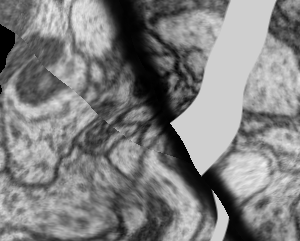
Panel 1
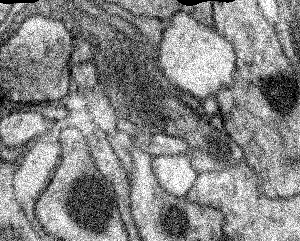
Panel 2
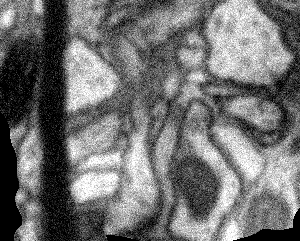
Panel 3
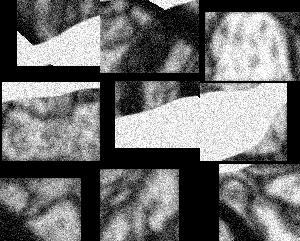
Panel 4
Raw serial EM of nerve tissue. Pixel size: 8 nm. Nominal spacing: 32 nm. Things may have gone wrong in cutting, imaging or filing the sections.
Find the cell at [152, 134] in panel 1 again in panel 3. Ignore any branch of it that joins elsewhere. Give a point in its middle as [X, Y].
[159, 113]

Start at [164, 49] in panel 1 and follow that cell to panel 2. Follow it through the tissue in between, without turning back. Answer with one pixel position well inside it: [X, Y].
[80, 51]

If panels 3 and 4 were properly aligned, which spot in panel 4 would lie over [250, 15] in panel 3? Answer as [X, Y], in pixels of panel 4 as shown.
[259, 18]

